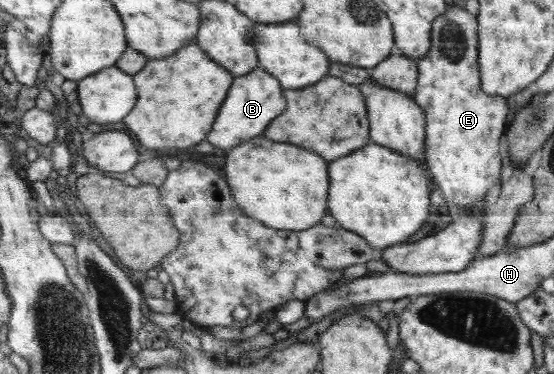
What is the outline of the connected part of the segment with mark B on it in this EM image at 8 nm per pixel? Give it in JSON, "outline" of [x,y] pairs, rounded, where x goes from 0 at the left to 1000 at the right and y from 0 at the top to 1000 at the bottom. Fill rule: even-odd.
{"outline":[[[471,179],[457,187],[439,206],[428,206],[428,227],[421,227],[421,249],[413,254],[413,270],[406,270],[406,291],[399,291],[399,307],[392,318],[392,334],[384,356],[377,361],[377,377],[403,398],[421,398],[478,350],[478,340],[514,291],[511,238],[505,219],[478,195]]]}

